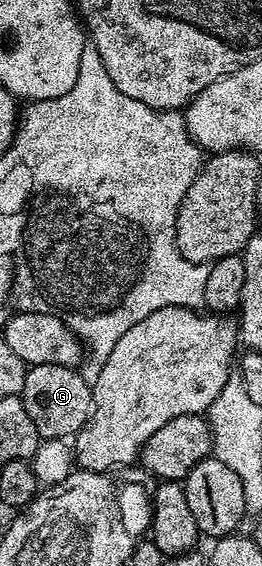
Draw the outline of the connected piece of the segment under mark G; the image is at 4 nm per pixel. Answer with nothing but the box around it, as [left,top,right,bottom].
[21,364,94,440]

